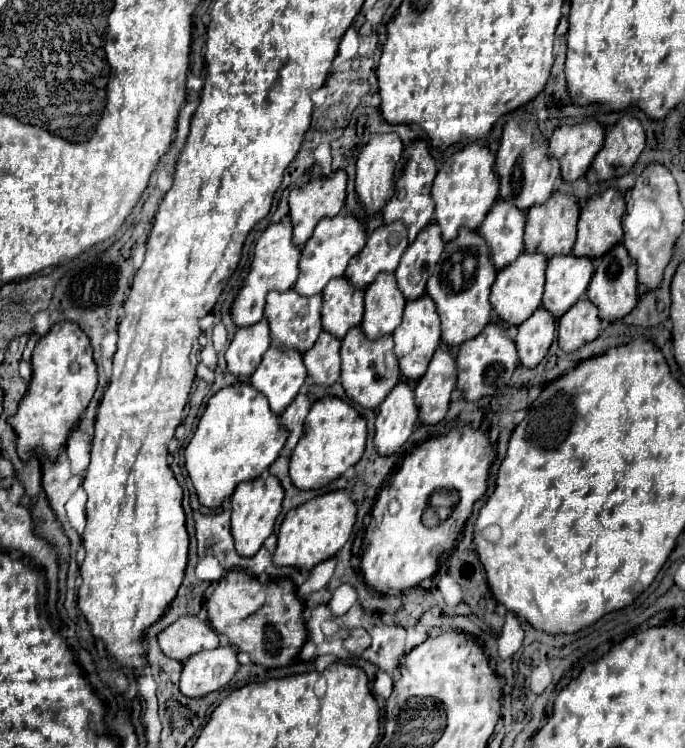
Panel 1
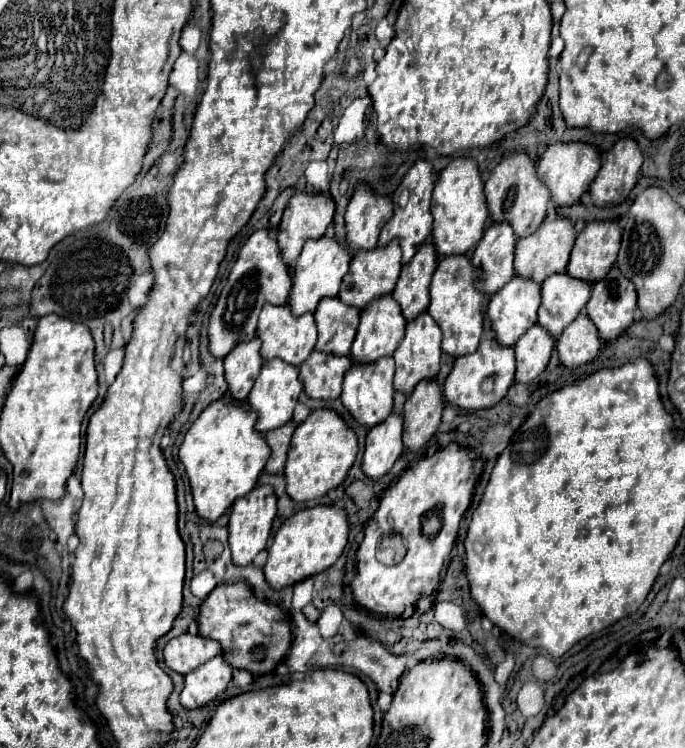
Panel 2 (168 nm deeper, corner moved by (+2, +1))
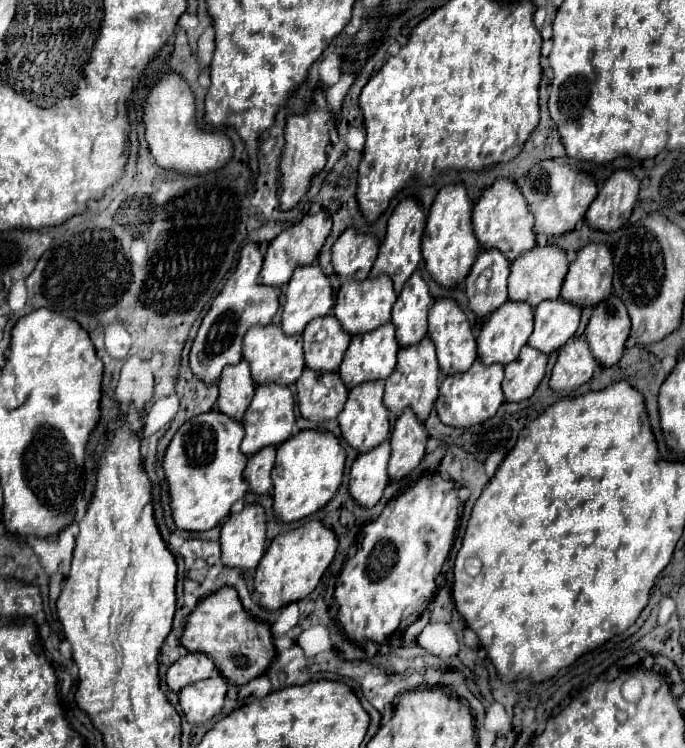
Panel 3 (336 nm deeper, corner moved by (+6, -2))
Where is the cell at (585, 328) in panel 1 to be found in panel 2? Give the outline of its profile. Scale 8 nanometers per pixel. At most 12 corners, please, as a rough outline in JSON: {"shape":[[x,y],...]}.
{"shape":[[580,313],[556,341],[560,363],[584,365],[598,355],[596,325]]}

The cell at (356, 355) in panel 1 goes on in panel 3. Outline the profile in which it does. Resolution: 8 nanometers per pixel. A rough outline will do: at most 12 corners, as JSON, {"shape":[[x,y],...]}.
{"shape":[[384,380],[350,390],[342,438],[370,452],[390,434]]}

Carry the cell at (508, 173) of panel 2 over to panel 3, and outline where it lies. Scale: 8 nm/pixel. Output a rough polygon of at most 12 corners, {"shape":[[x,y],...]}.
{"shape":[[498,178],[476,202],[474,234],[508,262],[532,250],[534,216]]}

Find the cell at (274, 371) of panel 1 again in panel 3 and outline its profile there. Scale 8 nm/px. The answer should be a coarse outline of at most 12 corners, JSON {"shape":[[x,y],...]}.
{"shape":[[256,386],[242,454],[280,446],[294,426],[292,388]]}

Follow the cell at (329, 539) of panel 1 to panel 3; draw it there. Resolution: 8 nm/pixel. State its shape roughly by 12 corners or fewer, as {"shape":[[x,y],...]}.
{"shape":[[312,520],[272,540],[254,590],[278,610],[304,600],[338,548]]}

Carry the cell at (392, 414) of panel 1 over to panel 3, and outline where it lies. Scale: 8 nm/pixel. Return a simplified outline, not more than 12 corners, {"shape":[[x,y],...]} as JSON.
{"shape":[[390,444],[360,454],[350,496],[372,508],[388,484]]}

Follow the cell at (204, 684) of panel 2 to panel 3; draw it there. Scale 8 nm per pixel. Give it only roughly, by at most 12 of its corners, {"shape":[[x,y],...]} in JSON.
{"shape":[[222,676],[180,690],[192,726],[220,714],[228,684]]}

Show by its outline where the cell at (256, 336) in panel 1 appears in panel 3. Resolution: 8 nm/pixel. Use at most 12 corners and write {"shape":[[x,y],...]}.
{"shape":[[246,360],[218,382],[218,410],[236,422],[254,396]]}

